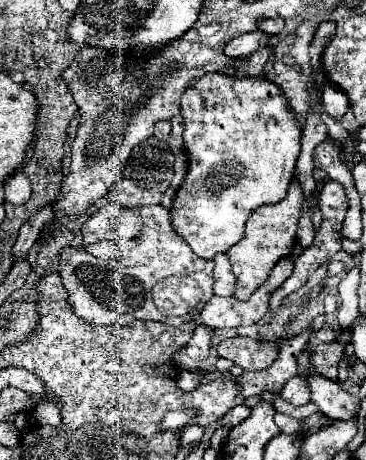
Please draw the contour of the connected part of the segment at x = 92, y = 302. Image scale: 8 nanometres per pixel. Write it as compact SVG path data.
M106 204L96 210L82 226L82 248L64 248L60 254L60 268L64 268L64 288L74 314L90 324L130 324L132 320L154 320L180 326L194 314L168 318L152 302L152 286L174 274L192 276L202 288L204 298L212 298L212 260L198 258L186 240L178 236L170 226L168 208L164 206L142 206L142 208L120 208Z

